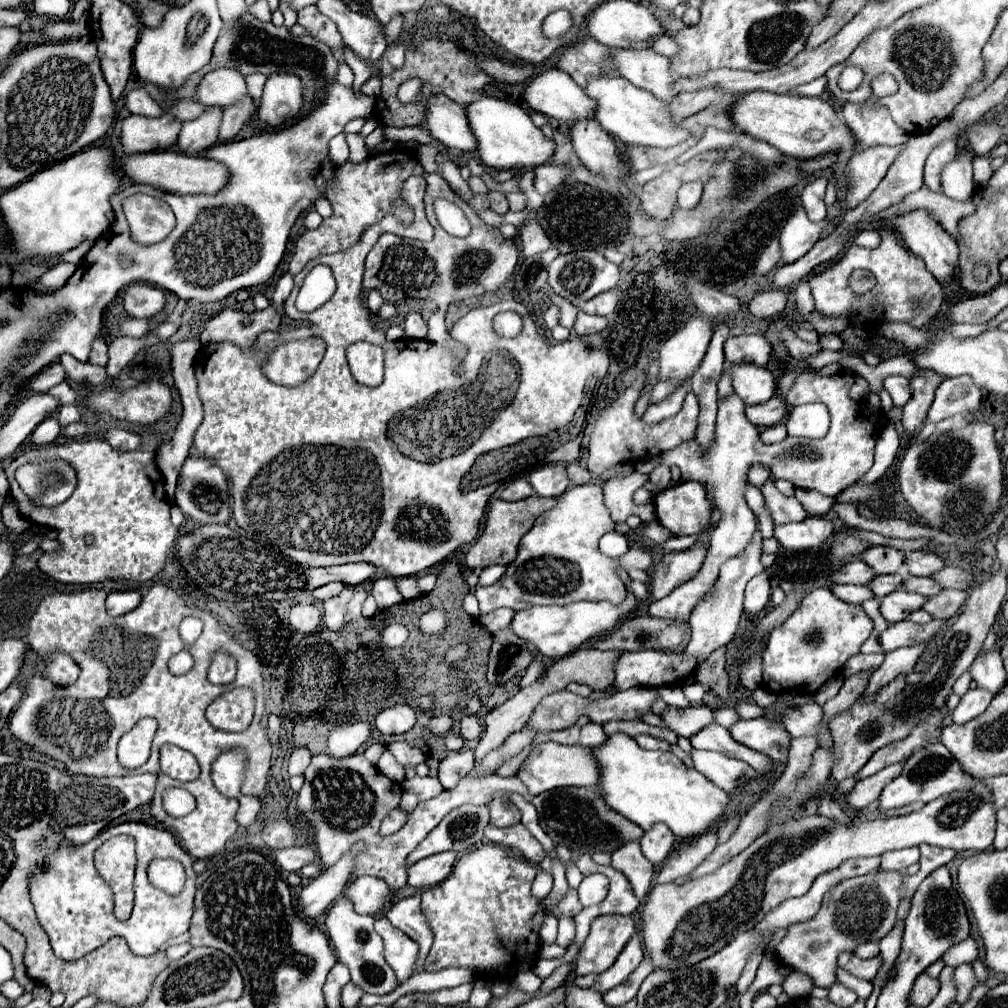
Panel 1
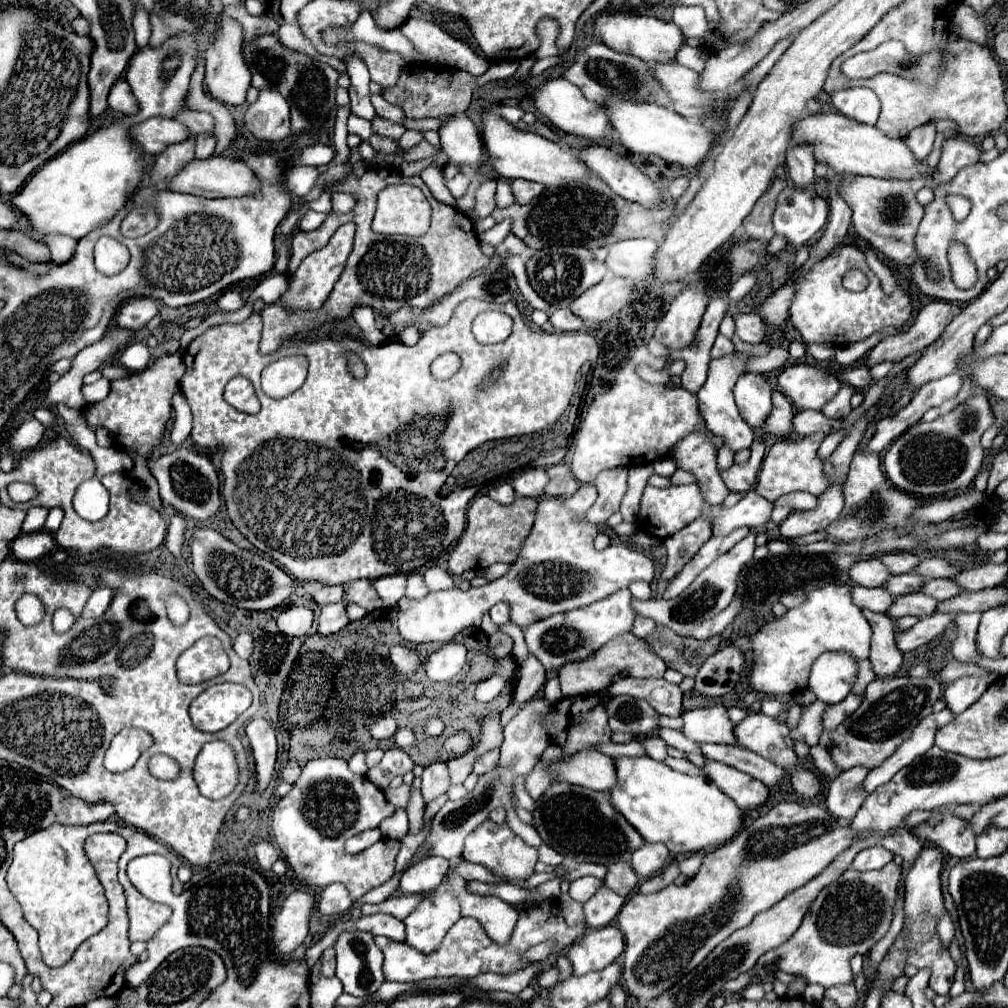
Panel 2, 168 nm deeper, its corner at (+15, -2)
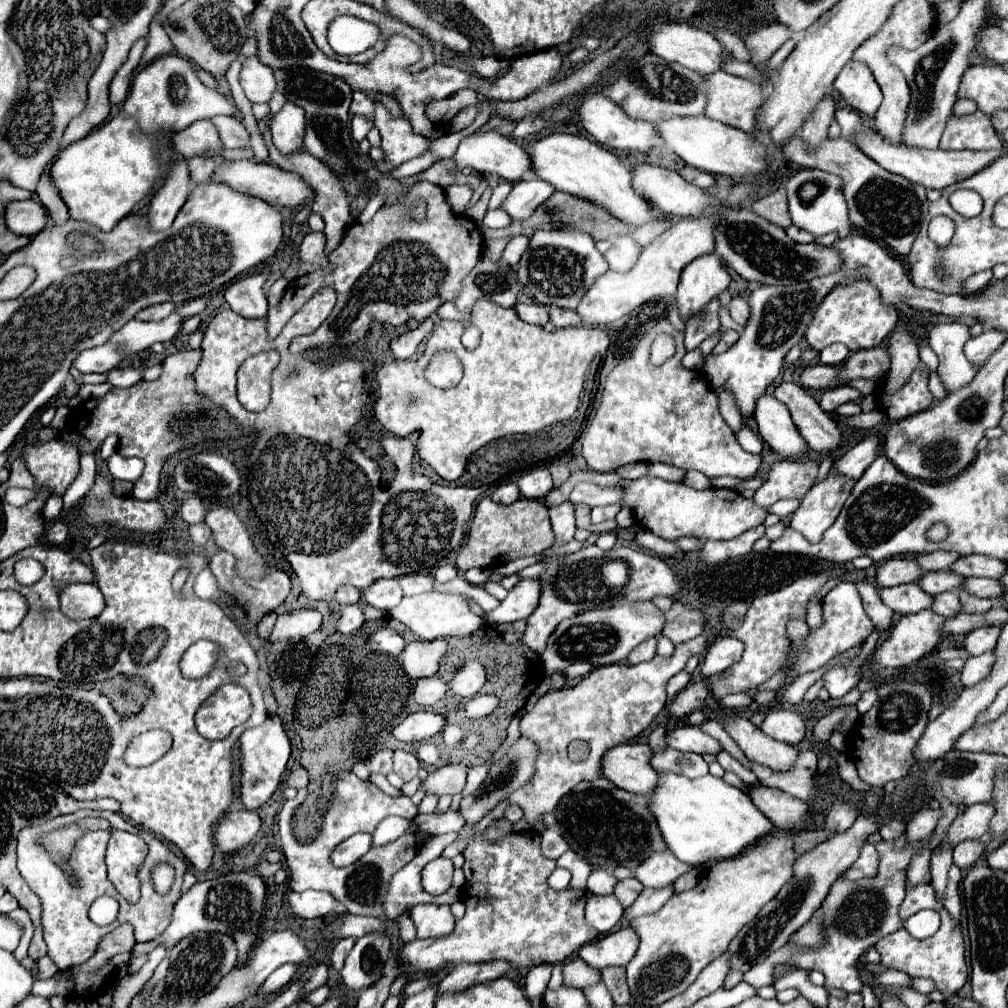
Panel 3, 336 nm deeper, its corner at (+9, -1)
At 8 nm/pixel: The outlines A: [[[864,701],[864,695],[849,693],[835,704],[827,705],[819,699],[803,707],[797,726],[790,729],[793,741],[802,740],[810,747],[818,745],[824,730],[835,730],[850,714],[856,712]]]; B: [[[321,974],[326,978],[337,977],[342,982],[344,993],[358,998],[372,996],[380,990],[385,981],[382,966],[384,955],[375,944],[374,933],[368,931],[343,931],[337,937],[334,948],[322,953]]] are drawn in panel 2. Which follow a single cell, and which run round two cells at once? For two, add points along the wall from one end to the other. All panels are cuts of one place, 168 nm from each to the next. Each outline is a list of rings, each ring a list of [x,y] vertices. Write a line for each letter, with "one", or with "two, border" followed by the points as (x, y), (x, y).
A: two, border (828, 705), (820, 718), (823, 730)
B: two, border (334, 948), (335, 962), (336, 976)

